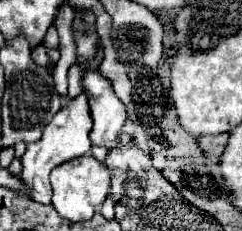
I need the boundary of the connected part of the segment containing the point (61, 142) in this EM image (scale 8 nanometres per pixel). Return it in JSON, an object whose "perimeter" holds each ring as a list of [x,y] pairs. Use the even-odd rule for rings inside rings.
{"perimeter":[[[79,95],[75,99],[71,99],[67,103],[65,109],[61,109],[43,129],[43,137],[35,143],[27,145],[25,155],[21,157],[21,175],[19,179],[25,183],[29,197],[37,203],[43,205],[51,205],[51,183],[49,183],[49,173],[53,167],[73,159],[73,157],[81,157],[89,151],[89,141],[87,135],[91,131],[91,117],[89,117],[89,105],[87,105],[87,97]]]}

